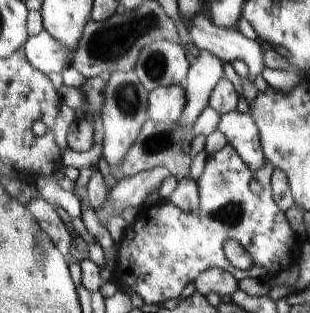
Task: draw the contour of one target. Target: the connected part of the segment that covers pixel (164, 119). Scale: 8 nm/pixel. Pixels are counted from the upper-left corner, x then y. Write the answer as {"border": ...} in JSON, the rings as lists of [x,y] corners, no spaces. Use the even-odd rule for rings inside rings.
{"border":[[[184,86],[156,88],[150,92],[150,120],[162,124],[178,124],[186,112],[186,102],[188,98]]]}

